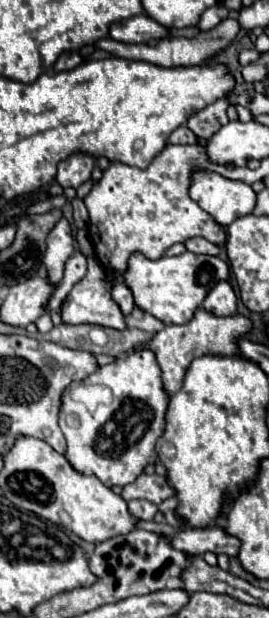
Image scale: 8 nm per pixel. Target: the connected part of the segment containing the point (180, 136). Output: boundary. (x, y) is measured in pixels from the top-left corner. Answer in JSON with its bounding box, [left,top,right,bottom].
[168,125,196,145]

